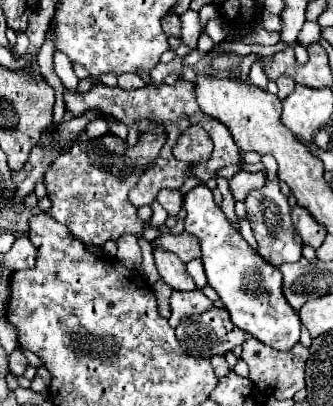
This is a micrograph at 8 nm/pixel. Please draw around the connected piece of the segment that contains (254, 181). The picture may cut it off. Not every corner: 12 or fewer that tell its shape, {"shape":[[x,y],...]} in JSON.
{"shape":[[236,172],[230,190],[236,200],[246,192],[264,186],[264,174]]}

